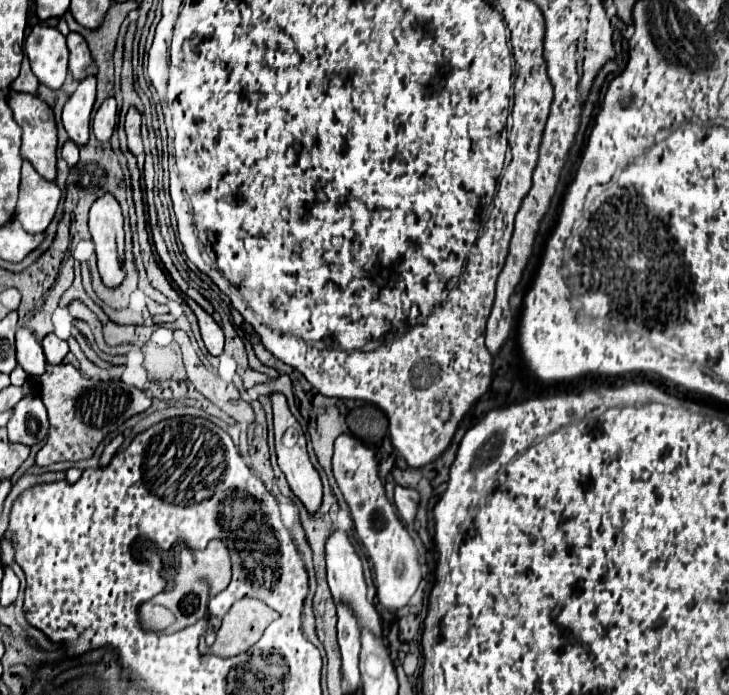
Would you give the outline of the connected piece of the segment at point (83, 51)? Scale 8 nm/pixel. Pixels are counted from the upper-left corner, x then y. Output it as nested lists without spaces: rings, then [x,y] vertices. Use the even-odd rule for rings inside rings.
[[[70,32],[68,34],[68,50],[70,50],[70,72],[74,74],[74,80],[82,80],[86,76],[84,68],[94,66],[84,36],[78,32]]]

